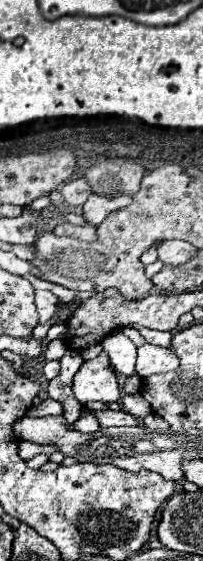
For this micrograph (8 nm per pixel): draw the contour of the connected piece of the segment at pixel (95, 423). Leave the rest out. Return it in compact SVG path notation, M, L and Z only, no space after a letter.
M85 410L85 412L81 412L81 416L79 416L79 420L77 422L73 422L73 424L69 424L69 426L73 426L75 430L79 430L79 432L99 432L101 430L101 424L99 424L99 420L97 420L97 416L93 414L93 410Z

